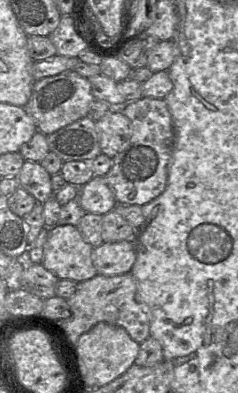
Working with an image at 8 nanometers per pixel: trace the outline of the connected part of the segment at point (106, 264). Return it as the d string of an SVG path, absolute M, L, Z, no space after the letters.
M134 239L103 242L92 251L92 262L97 273L105 276L130 273L135 259Z

